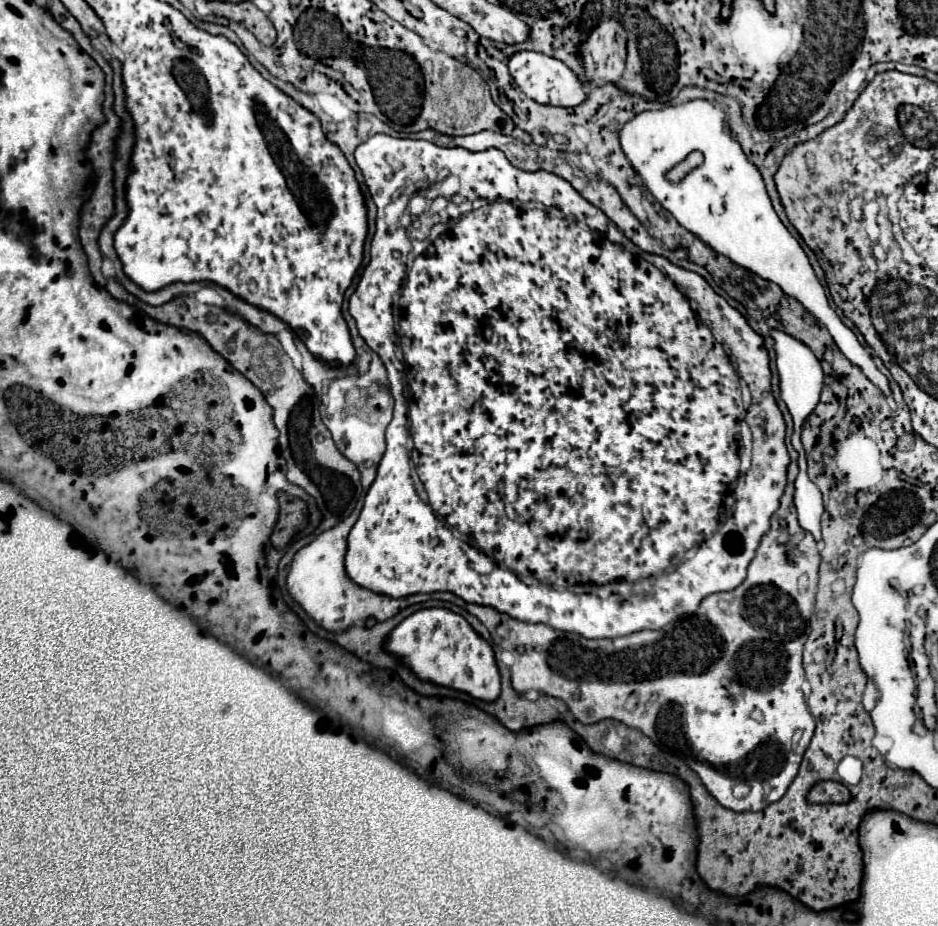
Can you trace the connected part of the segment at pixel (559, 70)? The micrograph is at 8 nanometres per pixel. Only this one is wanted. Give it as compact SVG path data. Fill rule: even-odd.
M518 51L508 61L510 75L514 77L516 85L534 101L542 105L558 105L558 107L576 107L586 99L582 85L578 83L578 77L558 59L536 53L536 51Z

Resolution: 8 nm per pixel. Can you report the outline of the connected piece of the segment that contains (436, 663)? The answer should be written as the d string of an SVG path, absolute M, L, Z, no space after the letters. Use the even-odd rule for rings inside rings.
M420 609L406 617L390 633L390 651L402 655L410 663L410 669L418 671L426 681L464 691L482 701L494 701L500 695L500 673L490 643L462 615L450 609Z

